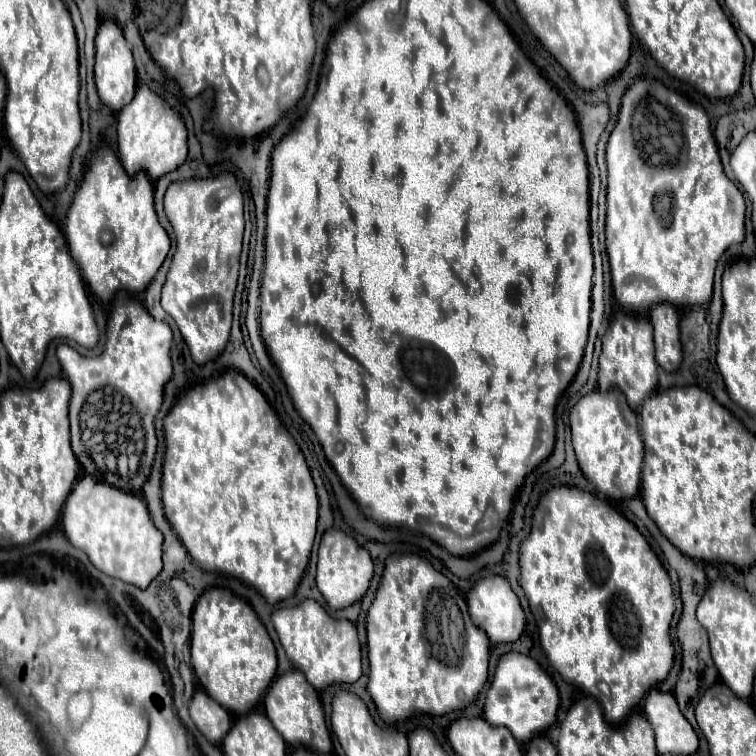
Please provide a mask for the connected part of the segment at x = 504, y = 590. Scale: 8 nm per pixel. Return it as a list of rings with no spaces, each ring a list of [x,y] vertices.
[[[500,575],[480,579],[470,589],[470,593],[468,593],[468,613],[472,617],[472,623],[478,629],[482,629],[492,643],[514,643],[514,641],[518,641],[522,631],[524,631],[524,623],[526,623],[526,617],[524,617],[524,611],[520,607],[518,597],[510,589],[510,583]]]

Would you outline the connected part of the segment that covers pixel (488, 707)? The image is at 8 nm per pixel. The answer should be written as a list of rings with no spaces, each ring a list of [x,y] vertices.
[[[508,653],[498,661],[496,675],[486,695],[484,719],[498,727],[506,727],[516,741],[532,741],[538,733],[544,733],[556,721],[558,711],[558,689],[550,675],[528,655]]]

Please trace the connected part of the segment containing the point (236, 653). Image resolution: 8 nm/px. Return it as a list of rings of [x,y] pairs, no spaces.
[[[220,587],[208,589],[194,607],[190,653],[198,683],[232,715],[246,715],[258,705],[270,687],[278,665],[274,643],[254,609],[232,591]]]

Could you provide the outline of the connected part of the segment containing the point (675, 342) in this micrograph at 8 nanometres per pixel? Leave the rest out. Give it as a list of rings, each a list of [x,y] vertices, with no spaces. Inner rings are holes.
[[[658,303],[650,309],[650,323],[654,327],[656,363],[666,371],[676,371],[682,361],[678,313],[670,303]]]

